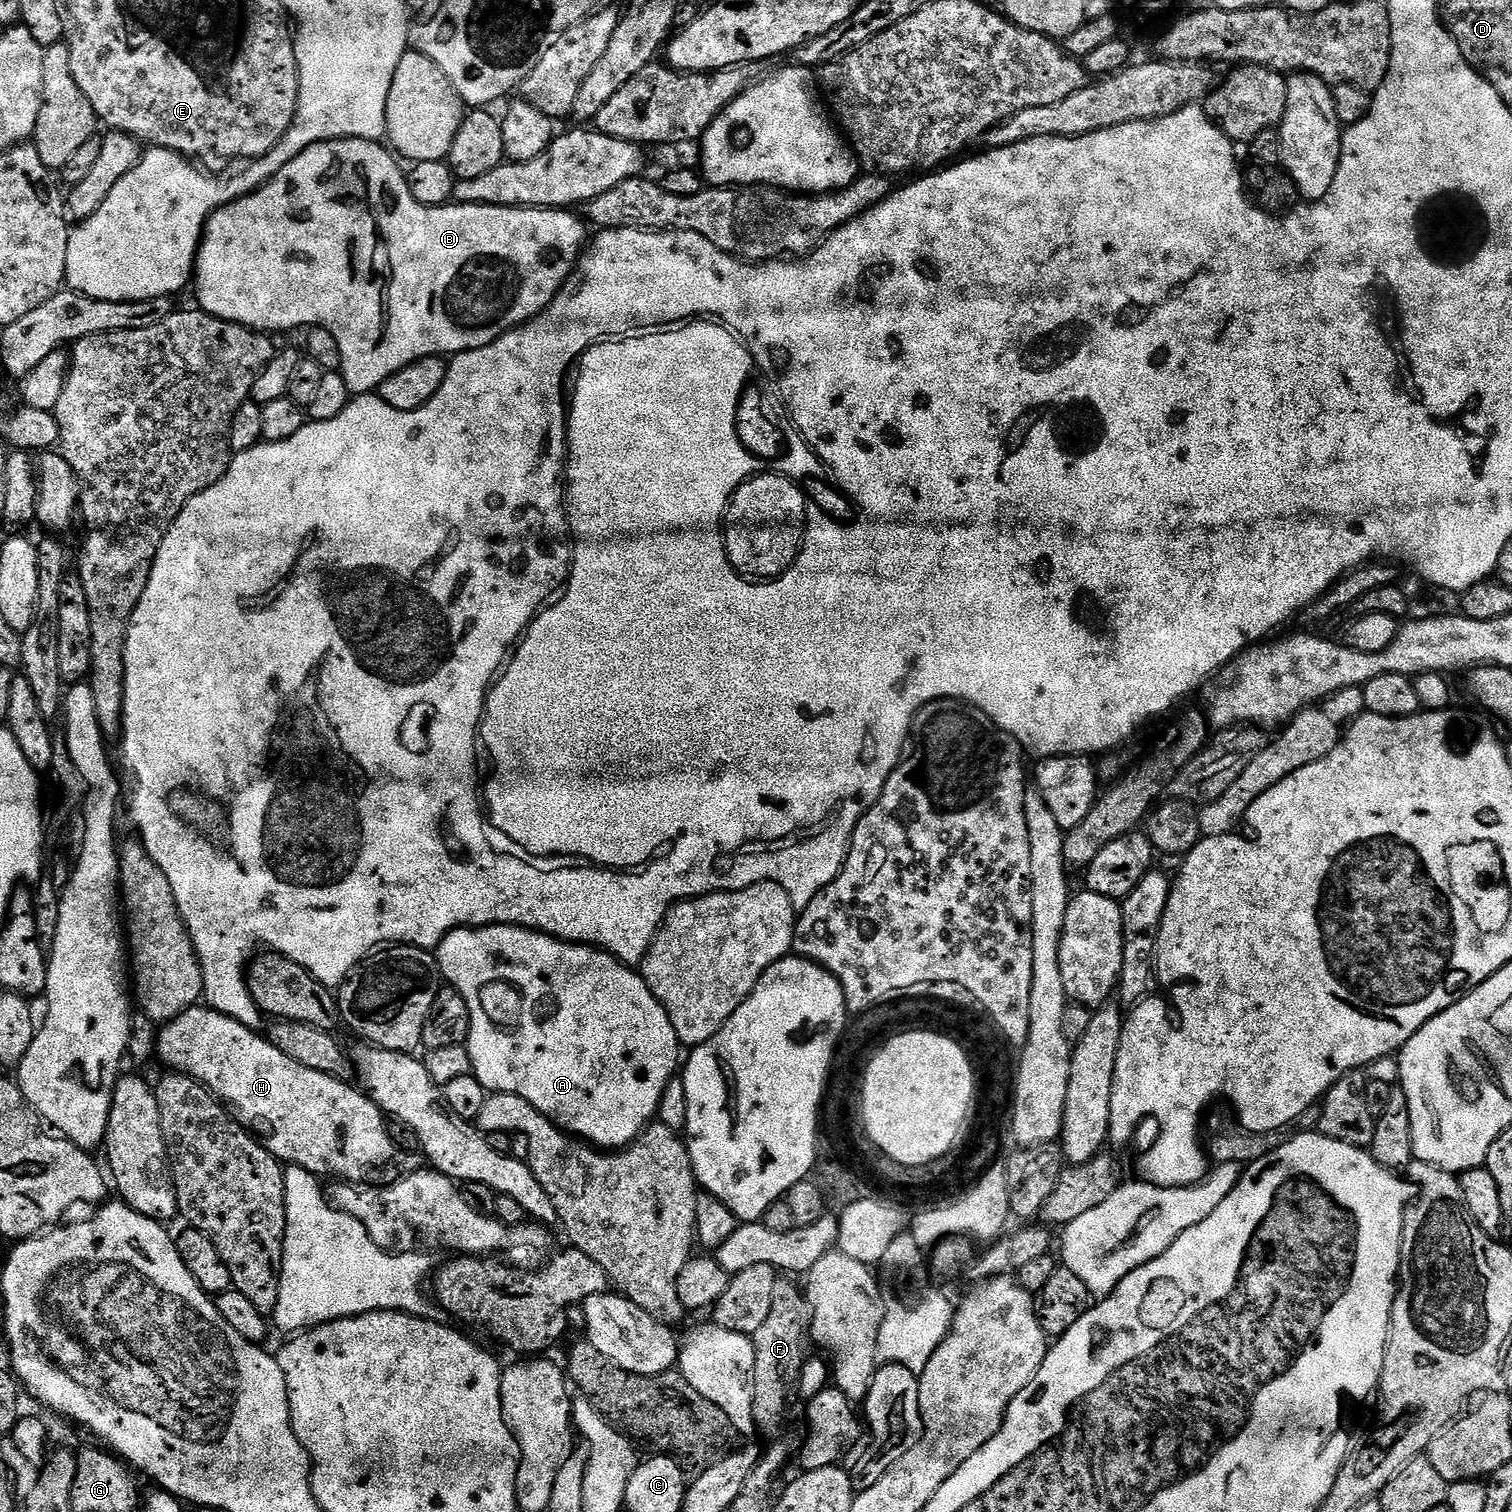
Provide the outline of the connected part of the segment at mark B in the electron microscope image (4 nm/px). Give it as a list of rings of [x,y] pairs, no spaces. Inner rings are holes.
[[[323,140],[311,144],[302,150],[302,154],[298,154],[298,158],[286,162],[278,174],[263,181],[265,184],[257,192],[249,191],[237,200],[217,208],[204,223],[204,234],[196,252],[194,288],[196,284],[199,311],[269,334],[286,331],[288,324],[297,324],[301,330],[309,326],[330,330],[330,334],[338,338],[338,350],[342,350],[344,355],[342,371],[349,393],[372,394],[380,389],[386,378],[390,378],[390,374],[398,374],[398,370],[410,366],[415,360],[427,356],[451,358],[458,352],[492,344],[499,336],[505,336],[513,328],[527,324],[542,310],[546,310],[546,306],[550,306],[560,287],[567,282],[569,274],[576,269],[576,263],[580,261],[590,236],[585,221],[572,213],[575,211],[562,208],[499,208],[455,202],[438,208],[422,206],[422,202],[410,194],[405,169],[400,169],[399,163],[401,161],[383,143],[375,140]]]

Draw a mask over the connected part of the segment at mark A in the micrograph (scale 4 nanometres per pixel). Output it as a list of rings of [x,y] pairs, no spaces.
[[[486,924],[483,928],[455,928],[442,938],[442,942],[434,949],[436,961],[440,964],[440,975],[451,987],[456,988],[470,1010],[470,1034],[467,1050],[472,1063],[472,1075],[489,1094],[505,1092],[518,1094],[518,1098],[526,1098],[530,1106],[534,1106],[553,1124],[563,1128],[565,1132],[601,1149],[623,1150],[657,1119],[656,1111],[662,1098],[662,1090],[678,1072],[682,1060],[682,1045],[666,1010],[654,998],[650,986],[646,986],[644,977],[635,967],[623,964],[608,952],[601,952],[586,944],[570,944],[538,932],[535,928],[520,928],[516,924]]]

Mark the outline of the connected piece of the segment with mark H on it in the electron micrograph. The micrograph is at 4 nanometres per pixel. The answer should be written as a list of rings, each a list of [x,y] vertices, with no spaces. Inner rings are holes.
[[[197,1006],[191,1008],[190,1010],[186,1010],[183,1012],[178,1018],[174,1018],[173,1020],[169,1020],[167,1024],[163,1025],[159,1029],[158,1035],[156,1037],[156,1051],[155,1055],[158,1057],[158,1060],[161,1060],[162,1063],[165,1064],[165,1069],[174,1071],[174,1072],[183,1072],[185,1076],[189,1076],[190,1078],[194,1078],[199,1084],[203,1084],[205,1088],[209,1088],[212,1093],[216,1095],[217,1100],[223,1102],[228,1111],[232,1113],[233,1116],[236,1117],[238,1123],[241,1124],[242,1127],[248,1129],[249,1132],[252,1133],[253,1136],[256,1137],[257,1140],[260,1141],[261,1144],[264,1145],[266,1150],[270,1150],[270,1154],[274,1154],[274,1158],[280,1161],[281,1164],[285,1166],[291,1166],[294,1168],[301,1168],[302,1170],[306,1170],[307,1172],[311,1172],[313,1176],[317,1178],[325,1178],[324,1176],[336,1176],[332,1178],[339,1178],[341,1181],[344,1182],[364,1182],[369,1179],[368,1176],[371,1174],[375,1168],[380,1168],[383,1164],[388,1164],[392,1160],[392,1155],[397,1155],[398,1149],[395,1144],[393,1144],[392,1139],[390,1138],[390,1134],[386,1130],[386,1126],[384,1125],[384,1121],[386,1119],[383,1112],[380,1111],[380,1107],[377,1106],[371,1100],[368,1095],[366,1095],[359,1087],[351,1088],[353,1085],[349,1083],[349,1081],[341,1080],[339,1076],[331,1076],[330,1074],[322,1074],[318,1070],[310,1070],[306,1066],[302,1066],[298,1062],[294,1062],[294,1058],[286,1058],[286,1054],[282,1054],[282,1050],[278,1050],[278,1046],[274,1046],[268,1041],[267,1035],[261,1034],[259,1031],[247,1028],[246,1026],[242,1026],[242,1022],[238,1022],[234,1018],[230,1018],[226,1014],[222,1014],[221,1012],[217,1012],[215,1008],[211,1006]]]

